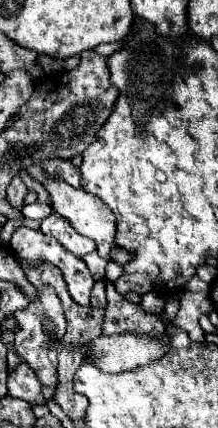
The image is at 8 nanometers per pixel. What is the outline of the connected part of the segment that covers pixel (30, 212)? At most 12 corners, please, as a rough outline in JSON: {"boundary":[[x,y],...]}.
{"boundary":[[27,204],[21,210],[27,218],[43,220],[51,214],[49,204]]}

